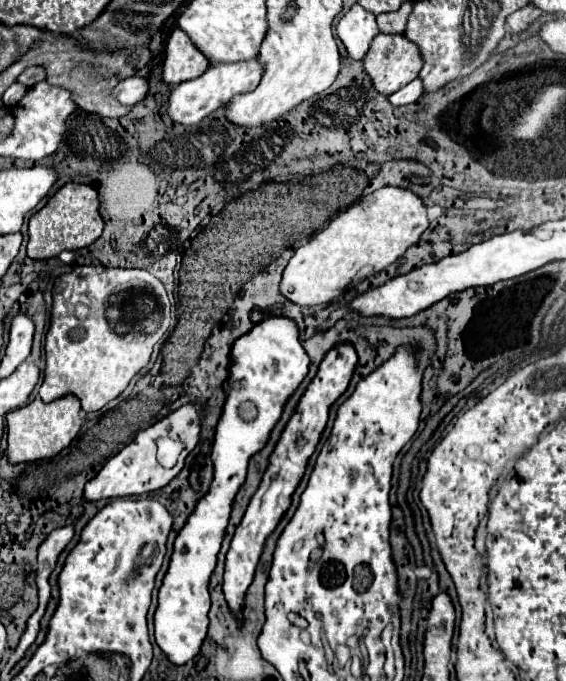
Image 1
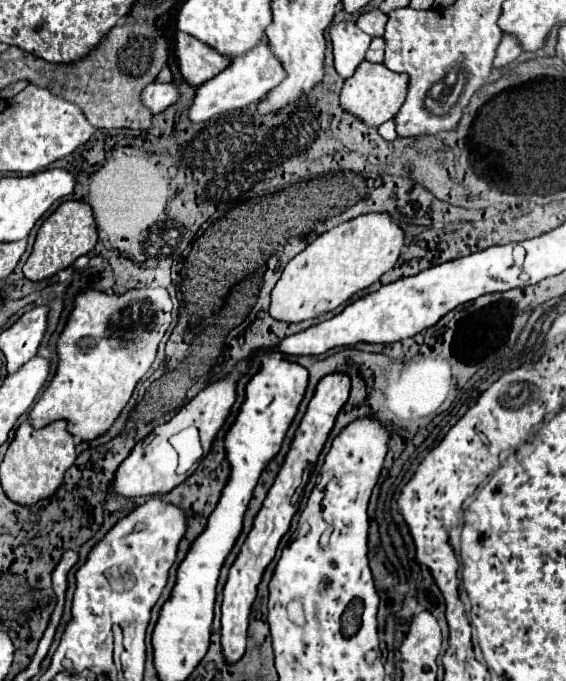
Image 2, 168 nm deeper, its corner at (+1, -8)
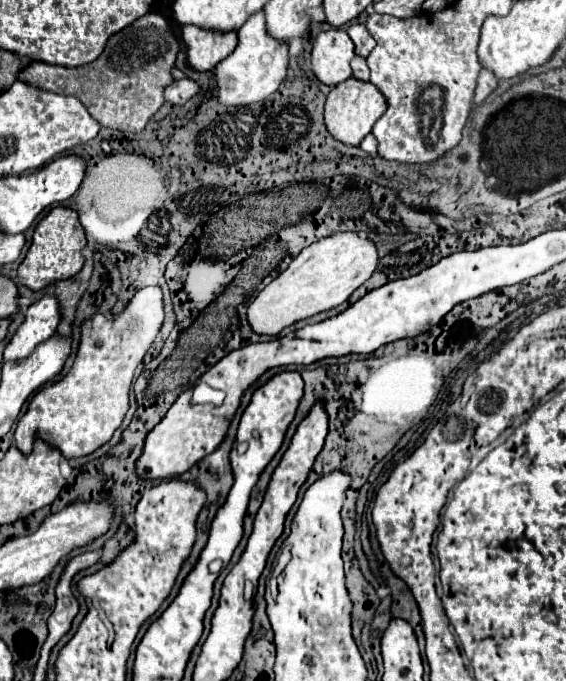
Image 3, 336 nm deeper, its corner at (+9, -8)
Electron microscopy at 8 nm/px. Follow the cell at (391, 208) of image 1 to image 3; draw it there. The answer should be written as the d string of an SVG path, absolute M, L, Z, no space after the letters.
M344 231L330 235L302 249L300 255L282 271L270 285L266 285L258 297L248 305L246 319L250 329L258 335L278 335L282 329L296 321L308 319L316 313L342 305L354 289L358 289L378 265L376 245L356 233Z

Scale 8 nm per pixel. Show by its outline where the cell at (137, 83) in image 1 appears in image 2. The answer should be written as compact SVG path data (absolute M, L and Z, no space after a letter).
M150 83L142 91L140 99L142 105L148 107L152 113L160 113L178 101L178 89L172 83Z

